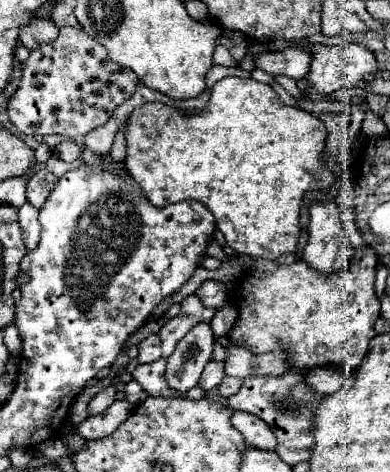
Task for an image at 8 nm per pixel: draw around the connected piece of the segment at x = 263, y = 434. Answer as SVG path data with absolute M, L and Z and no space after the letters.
M235 411L231 417L231 423L243 435L243 439L249 447L263 449L263 451L275 451L277 439L275 439L273 431L269 431L269 427L265 423L261 423L261 419L257 419L255 415Z

